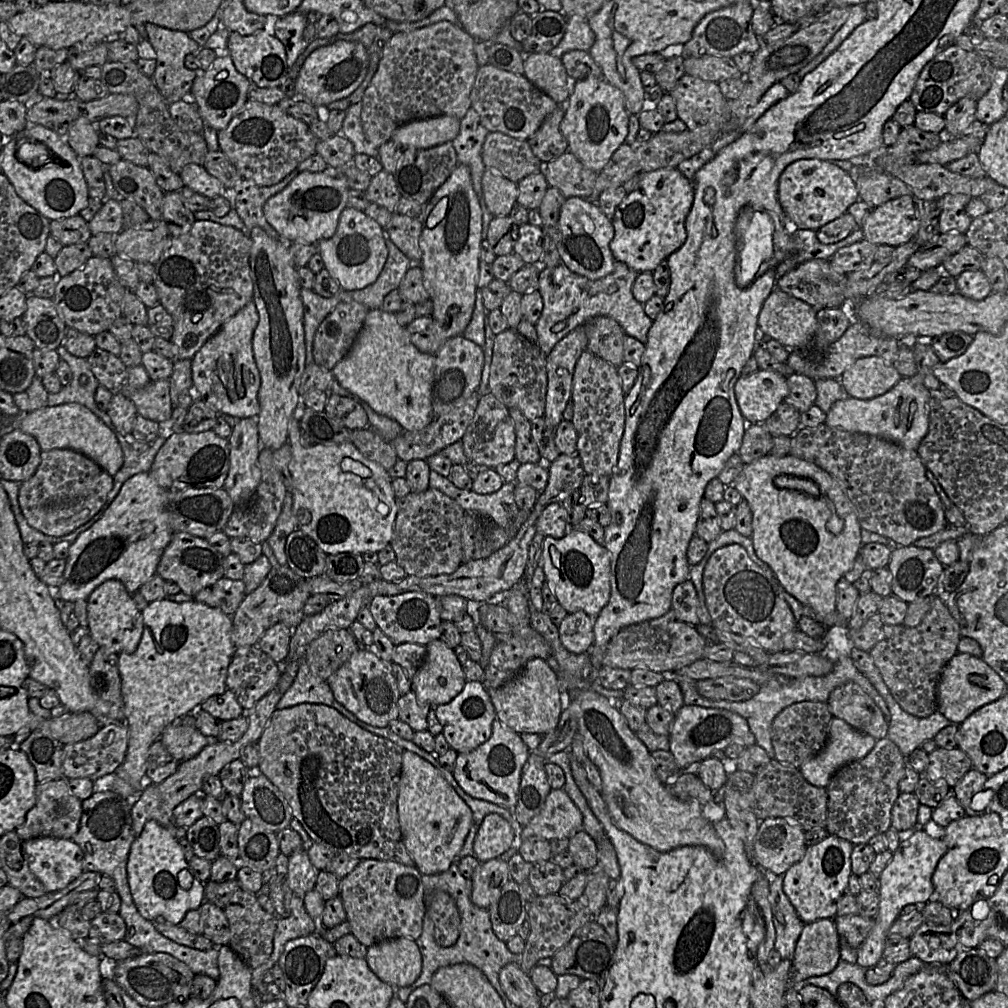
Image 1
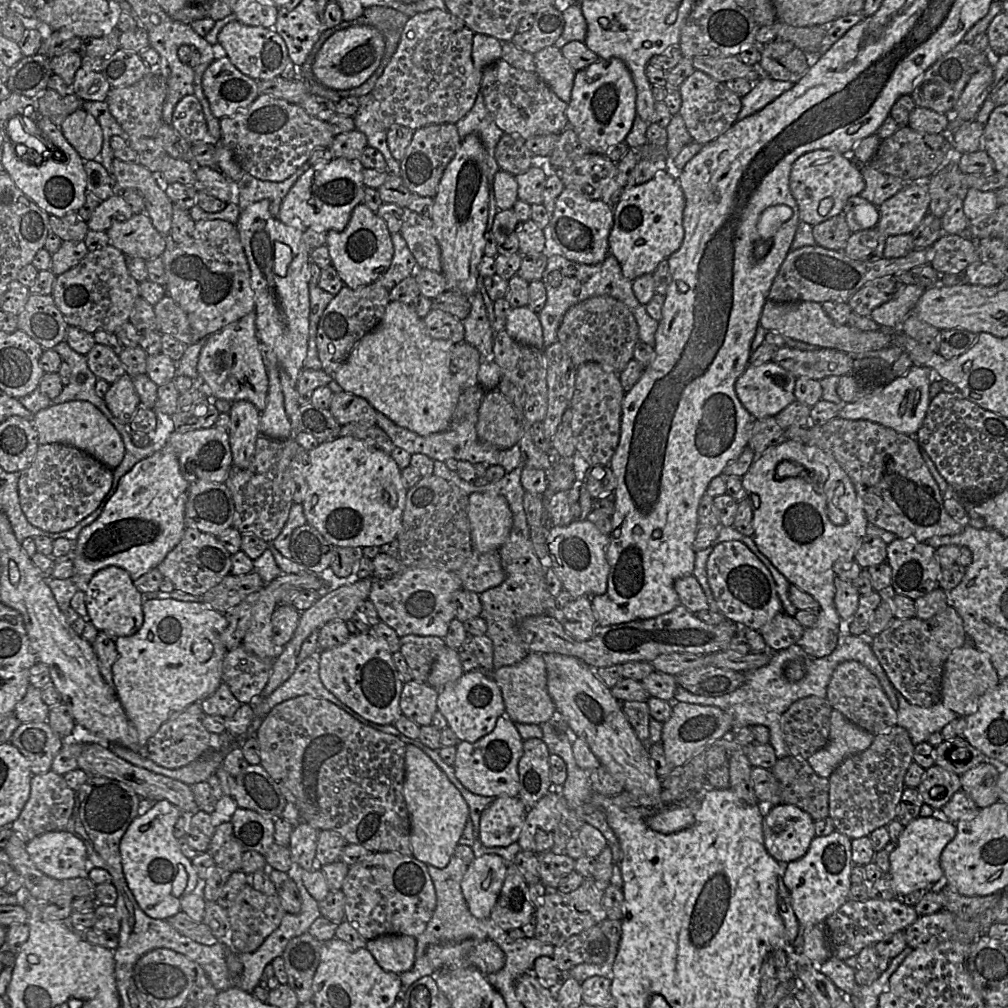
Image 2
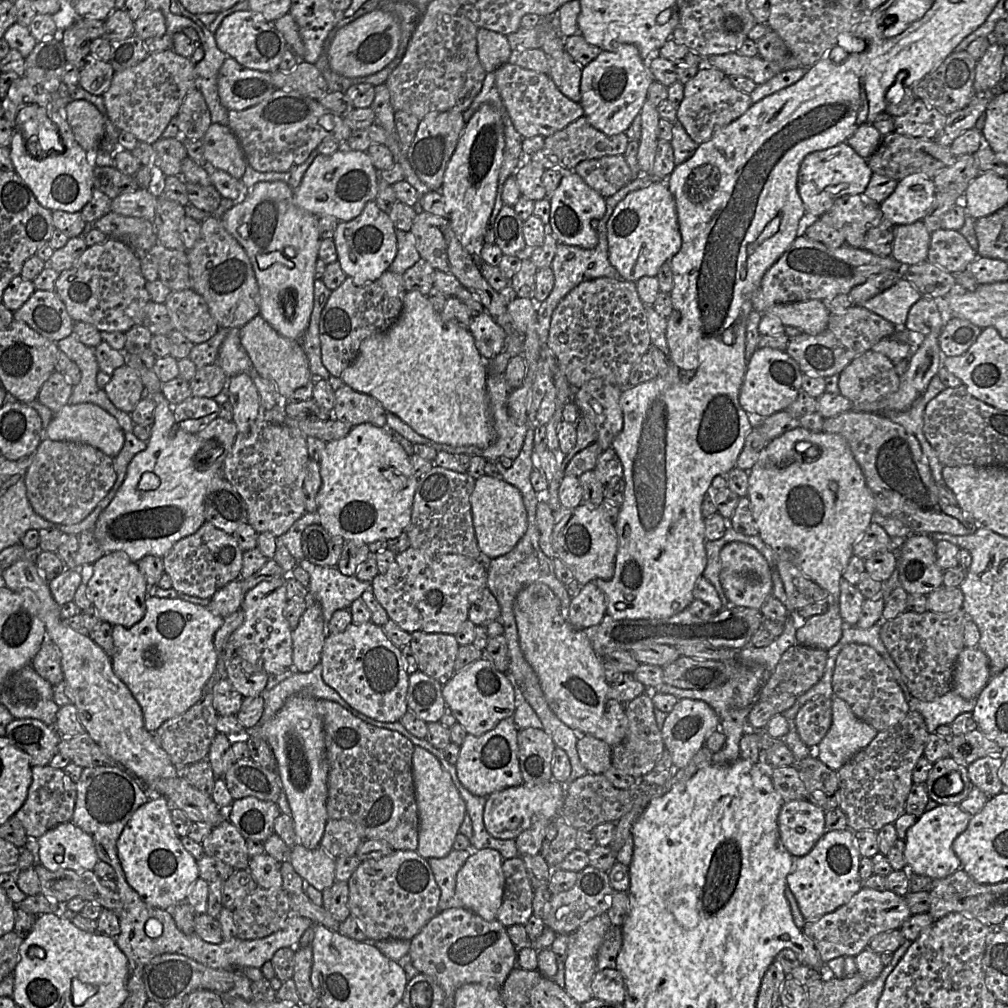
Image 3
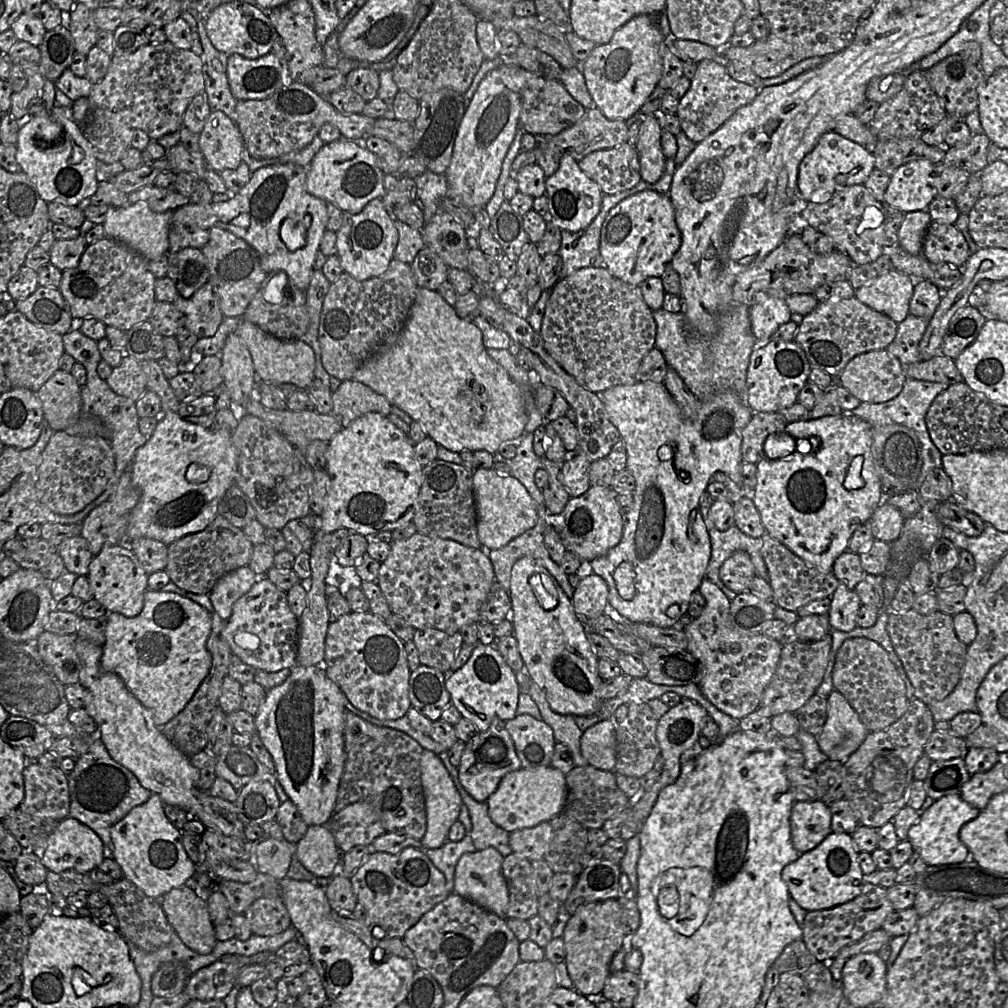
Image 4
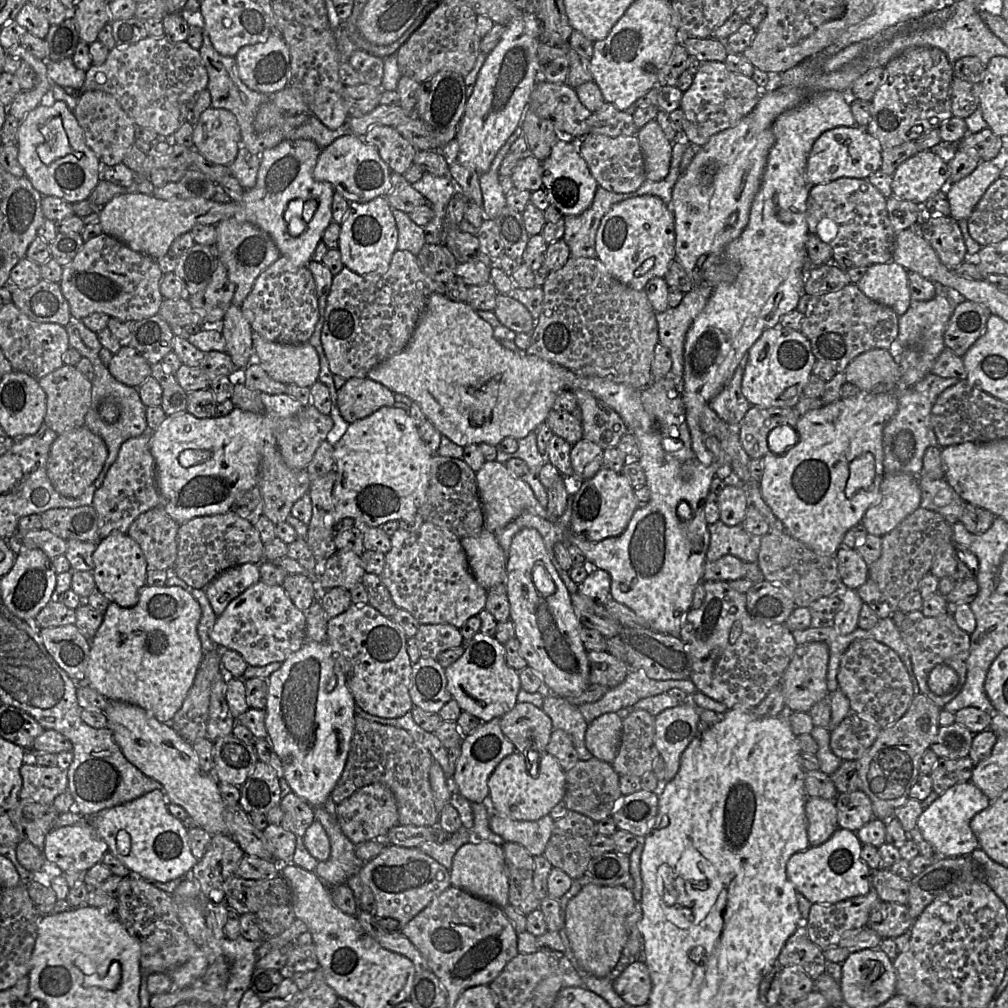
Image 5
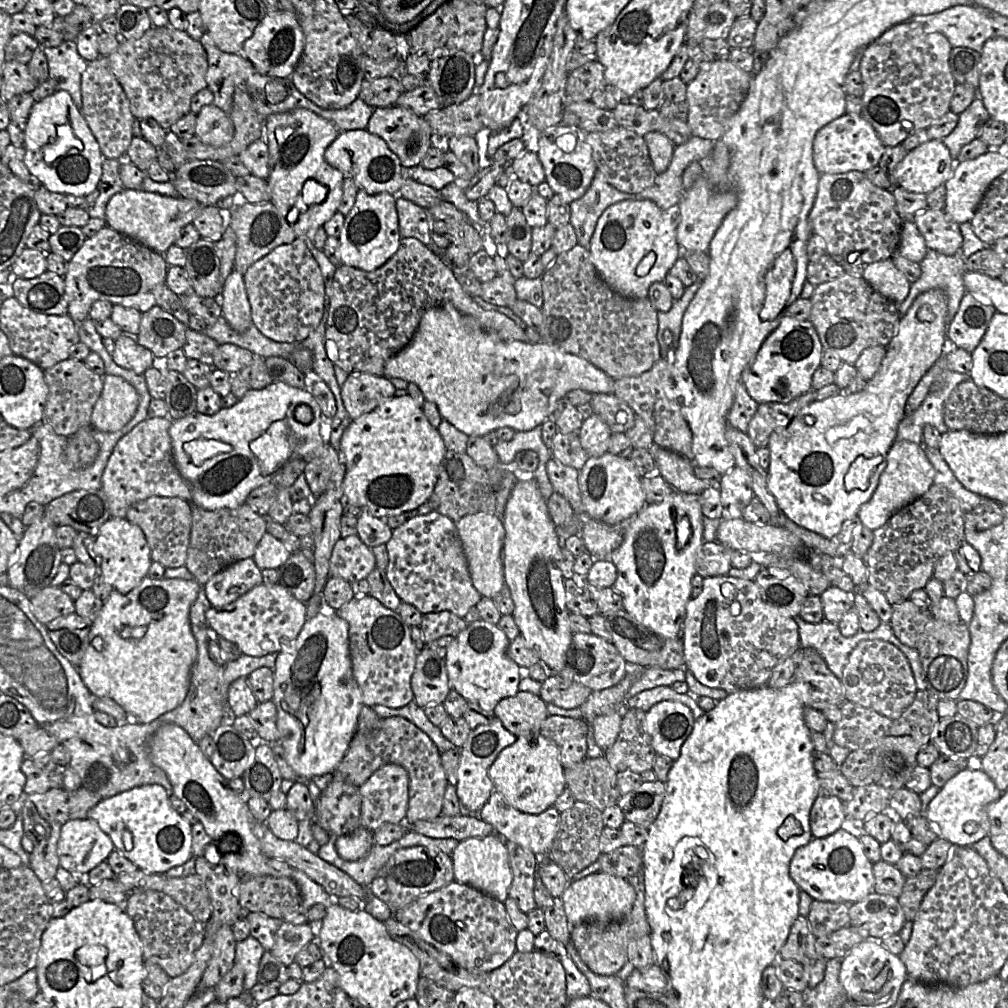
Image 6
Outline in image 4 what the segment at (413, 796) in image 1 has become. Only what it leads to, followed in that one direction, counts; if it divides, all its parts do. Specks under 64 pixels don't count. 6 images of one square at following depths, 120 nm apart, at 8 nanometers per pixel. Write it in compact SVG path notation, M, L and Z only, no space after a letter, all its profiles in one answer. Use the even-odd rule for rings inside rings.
M423 750L420 770L426 807L426 832L420 844L422 849L435 849L448 840L449 829L458 819L463 802L446 767L433 752Z

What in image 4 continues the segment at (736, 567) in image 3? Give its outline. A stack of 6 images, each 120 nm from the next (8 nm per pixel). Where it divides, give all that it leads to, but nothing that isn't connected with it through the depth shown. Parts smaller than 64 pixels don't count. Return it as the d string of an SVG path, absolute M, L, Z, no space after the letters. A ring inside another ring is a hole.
M738 550L723 562L719 576L727 588L740 594L750 590L756 571L749 554Z

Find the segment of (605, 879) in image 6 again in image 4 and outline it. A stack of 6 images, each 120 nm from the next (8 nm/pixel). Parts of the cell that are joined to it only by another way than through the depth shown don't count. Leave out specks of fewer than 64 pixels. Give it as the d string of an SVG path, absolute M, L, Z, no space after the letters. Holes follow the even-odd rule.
M618 899L580 906L568 920L562 938L566 951L565 963L574 989L584 996L602 993L611 974L612 958L626 941Z

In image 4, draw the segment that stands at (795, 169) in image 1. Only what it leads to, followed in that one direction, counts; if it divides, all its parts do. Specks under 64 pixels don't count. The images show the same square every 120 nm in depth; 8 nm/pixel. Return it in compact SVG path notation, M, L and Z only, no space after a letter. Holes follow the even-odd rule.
M835 131L823 134L799 165L798 192L803 202L823 203L834 192L852 185L864 184L875 169L875 157L869 148L849 140Z

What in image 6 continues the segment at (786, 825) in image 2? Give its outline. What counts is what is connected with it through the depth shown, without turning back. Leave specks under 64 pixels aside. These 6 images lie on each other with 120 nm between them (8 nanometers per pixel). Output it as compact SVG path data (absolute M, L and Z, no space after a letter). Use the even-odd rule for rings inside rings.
M818 795L810 811L814 838L825 838L842 828L846 819L845 803L836 796Z

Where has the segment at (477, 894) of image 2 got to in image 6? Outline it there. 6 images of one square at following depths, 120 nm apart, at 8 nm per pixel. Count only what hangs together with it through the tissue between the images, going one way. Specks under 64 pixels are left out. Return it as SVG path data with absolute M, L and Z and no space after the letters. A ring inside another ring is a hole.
M496 835L472 837L459 841L452 855L455 881L469 885L504 903L509 897L512 884L512 871L505 843Z

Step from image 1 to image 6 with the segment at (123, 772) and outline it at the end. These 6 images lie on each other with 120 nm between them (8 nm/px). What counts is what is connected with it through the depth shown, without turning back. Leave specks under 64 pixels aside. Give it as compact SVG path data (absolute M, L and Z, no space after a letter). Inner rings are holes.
M149 576L128 594L121 594L113 589L107 601L103 604L101 612L90 626L88 645L81 663L77 667L78 673L91 694L100 697L108 697L117 702L127 713L135 716L138 723L149 723L160 715L169 712L179 706L187 695L191 672L198 656L197 641L191 629L190 609L195 602L202 585L196 579L161 579L154 580Z

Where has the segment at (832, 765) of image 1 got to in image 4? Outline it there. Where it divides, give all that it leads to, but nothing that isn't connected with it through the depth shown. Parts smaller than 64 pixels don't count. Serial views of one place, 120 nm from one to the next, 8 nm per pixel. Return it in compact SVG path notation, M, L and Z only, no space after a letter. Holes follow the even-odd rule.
M834 689L827 699L827 720L816 740L829 760L844 764L865 741L870 731L840 692Z

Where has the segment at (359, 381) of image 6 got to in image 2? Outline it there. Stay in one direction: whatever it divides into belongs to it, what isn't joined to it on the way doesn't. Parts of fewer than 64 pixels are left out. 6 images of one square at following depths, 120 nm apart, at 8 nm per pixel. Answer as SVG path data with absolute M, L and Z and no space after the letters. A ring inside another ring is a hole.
M344 390L333 393L329 409L341 426L349 423L376 425L377 410L366 399Z

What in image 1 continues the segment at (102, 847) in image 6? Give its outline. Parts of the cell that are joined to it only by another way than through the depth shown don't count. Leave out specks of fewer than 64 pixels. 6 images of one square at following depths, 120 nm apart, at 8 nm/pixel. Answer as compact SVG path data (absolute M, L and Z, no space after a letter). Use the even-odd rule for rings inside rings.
M41 837L23 841L32 873L47 893L68 886L83 873L84 854L72 839Z

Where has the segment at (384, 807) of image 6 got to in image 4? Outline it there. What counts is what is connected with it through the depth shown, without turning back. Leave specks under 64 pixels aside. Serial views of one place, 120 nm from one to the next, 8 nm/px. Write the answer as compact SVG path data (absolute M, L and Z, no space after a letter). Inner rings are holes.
M355 802L334 813L327 823L336 846L345 853L357 845L369 846L386 832L379 814L366 802Z

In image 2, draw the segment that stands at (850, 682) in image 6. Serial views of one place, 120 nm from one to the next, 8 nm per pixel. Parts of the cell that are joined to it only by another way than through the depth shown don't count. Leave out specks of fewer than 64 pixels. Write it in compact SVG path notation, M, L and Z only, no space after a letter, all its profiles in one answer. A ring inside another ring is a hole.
M844 661L836 667L827 687L826 699L829 701L834 710L843 714L851 723L874 735L897 725L897 711L892 707L878 678L866 666L858 661Z

